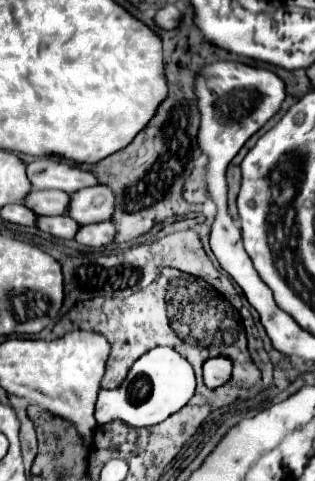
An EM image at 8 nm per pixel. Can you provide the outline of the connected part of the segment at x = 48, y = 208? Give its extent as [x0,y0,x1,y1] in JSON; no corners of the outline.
[24,190,68,216]

